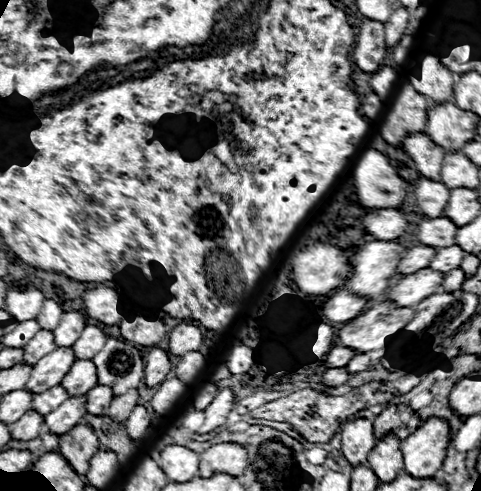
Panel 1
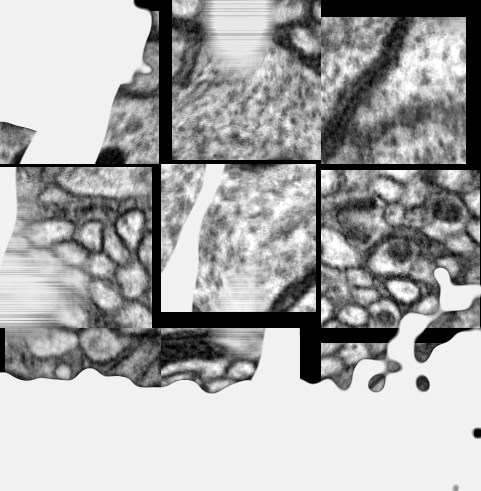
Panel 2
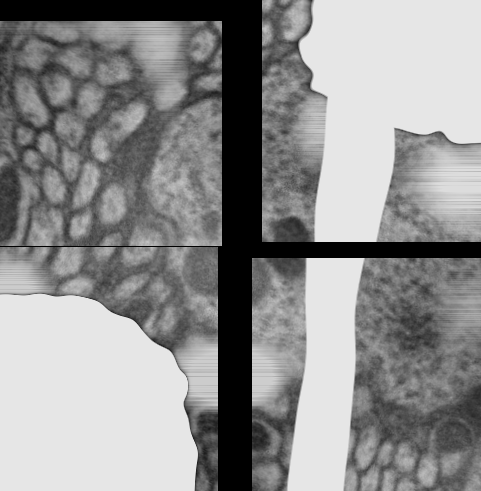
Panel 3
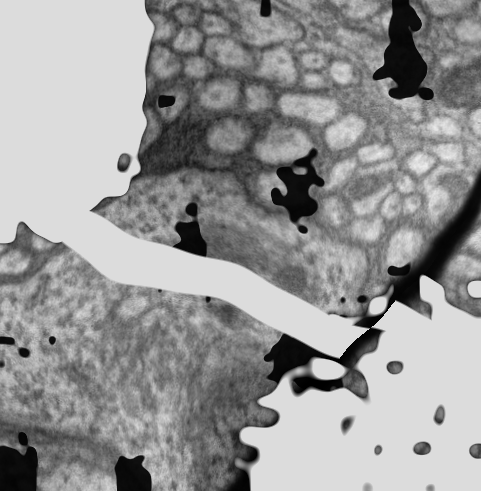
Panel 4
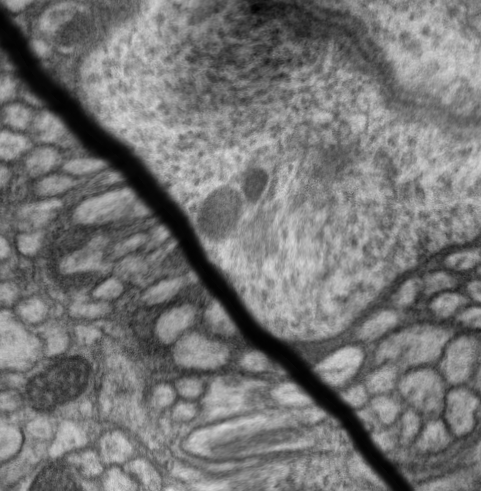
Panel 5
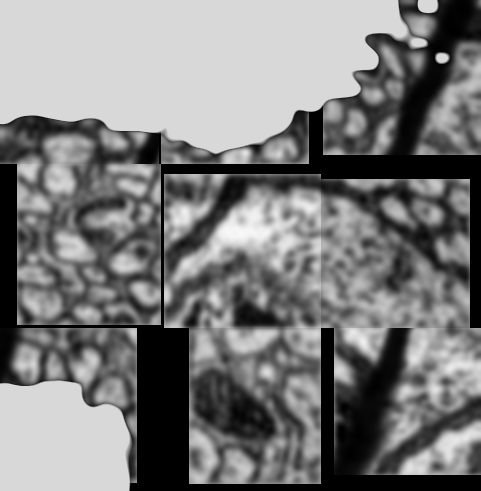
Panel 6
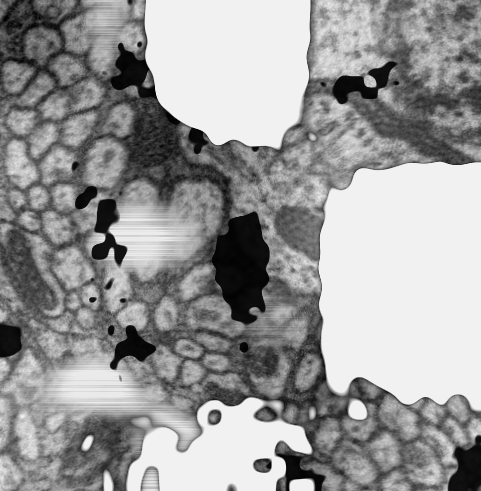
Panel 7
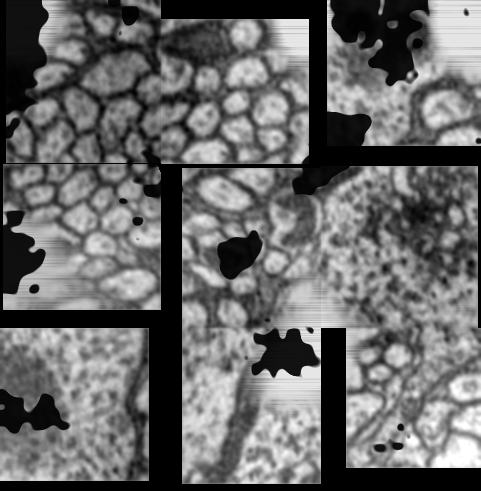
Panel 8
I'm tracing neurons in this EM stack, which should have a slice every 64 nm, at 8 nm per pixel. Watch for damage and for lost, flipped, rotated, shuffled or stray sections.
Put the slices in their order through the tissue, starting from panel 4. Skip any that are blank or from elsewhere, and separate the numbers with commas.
4, 8, 5, 1, 3, 6, 2, 7

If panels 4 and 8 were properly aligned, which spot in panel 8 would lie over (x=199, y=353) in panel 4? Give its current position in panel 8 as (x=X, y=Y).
(x=470, y=177)

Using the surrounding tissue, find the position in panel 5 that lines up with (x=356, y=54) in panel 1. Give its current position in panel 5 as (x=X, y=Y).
(x=457, y=249)

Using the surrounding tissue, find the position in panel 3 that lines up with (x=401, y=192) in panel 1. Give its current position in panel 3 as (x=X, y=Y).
(x=107, y=119)

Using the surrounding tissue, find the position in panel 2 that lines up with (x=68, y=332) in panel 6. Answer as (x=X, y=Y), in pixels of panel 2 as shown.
(x=117, y=204)

